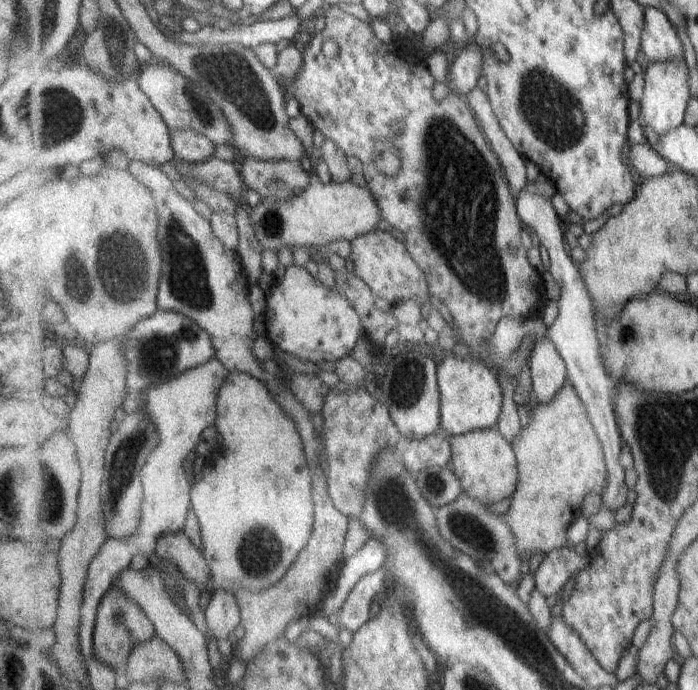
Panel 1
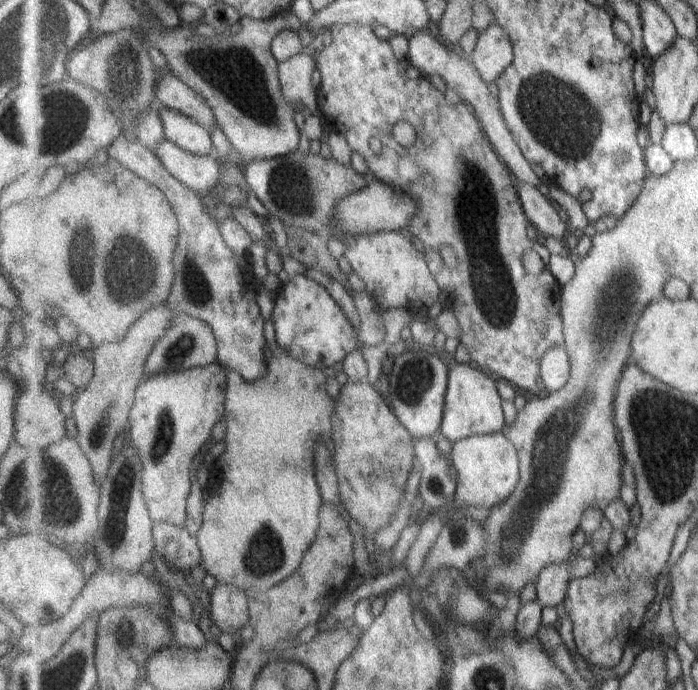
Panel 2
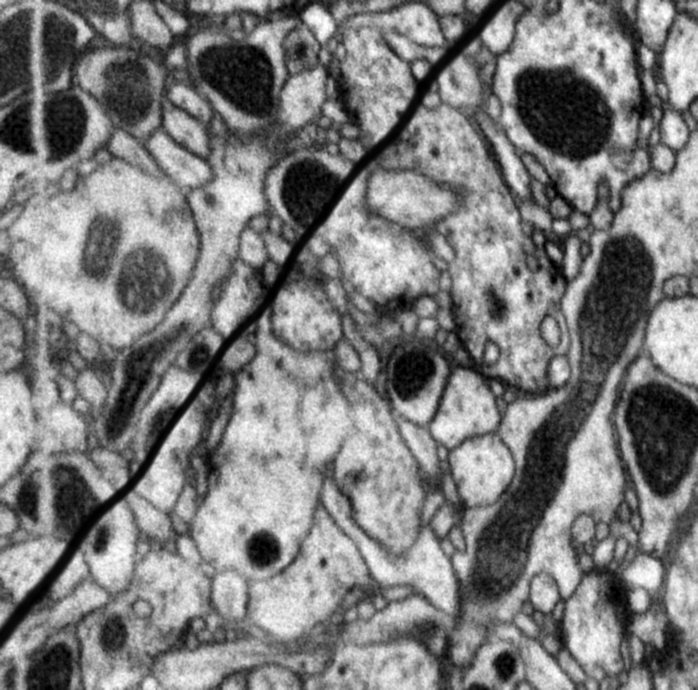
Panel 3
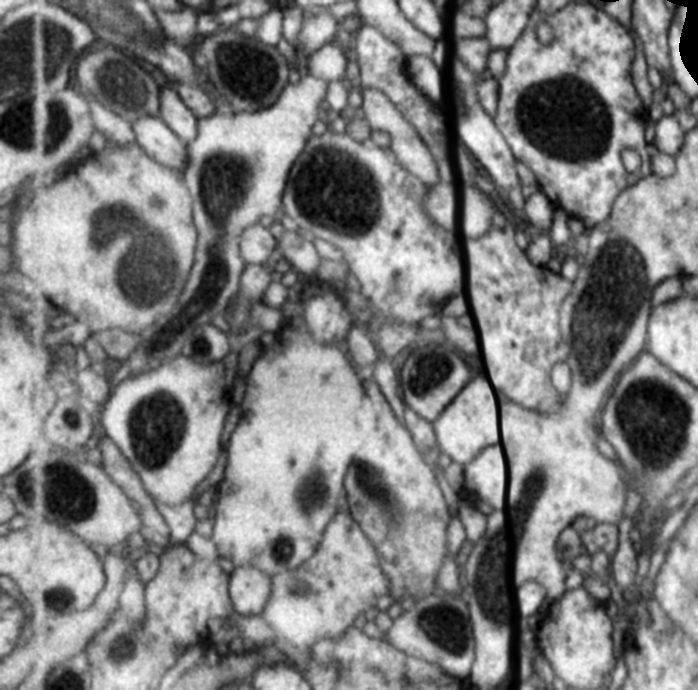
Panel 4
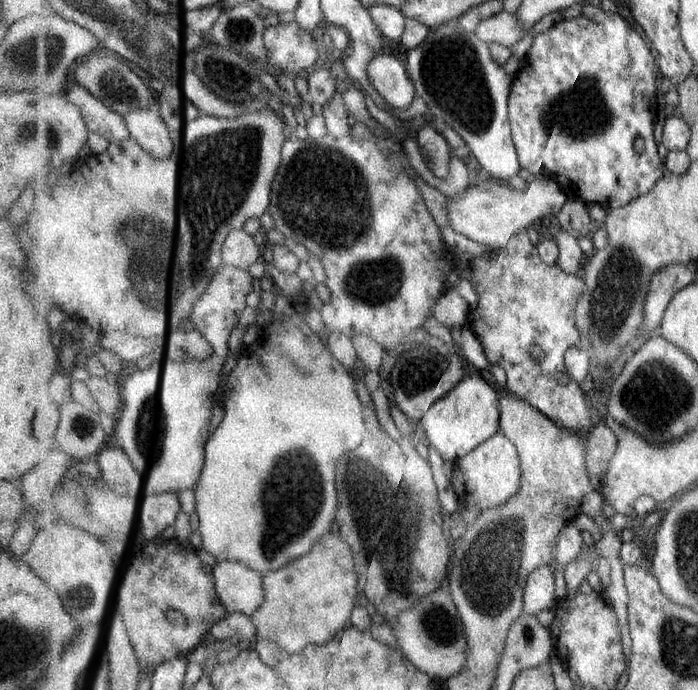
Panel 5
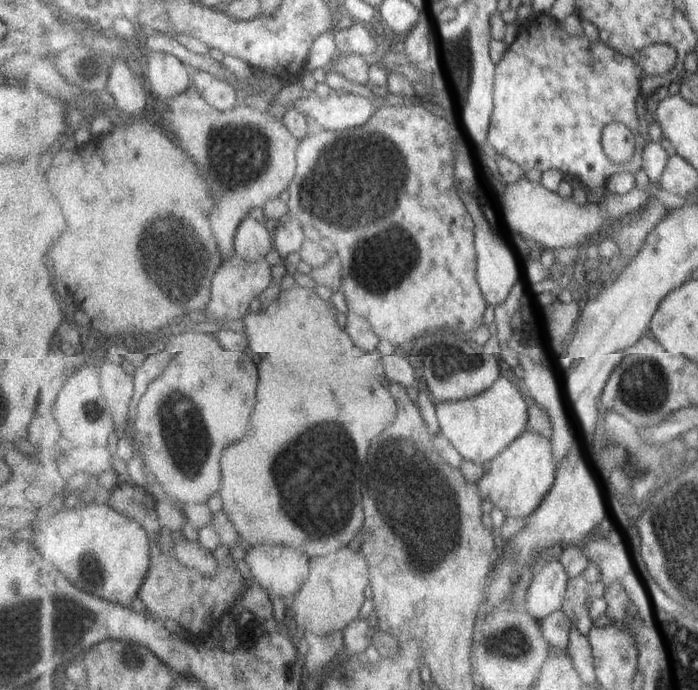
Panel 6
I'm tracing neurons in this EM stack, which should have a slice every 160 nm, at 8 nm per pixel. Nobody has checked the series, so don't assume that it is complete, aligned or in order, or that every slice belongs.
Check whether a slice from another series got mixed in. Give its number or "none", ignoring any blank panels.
none

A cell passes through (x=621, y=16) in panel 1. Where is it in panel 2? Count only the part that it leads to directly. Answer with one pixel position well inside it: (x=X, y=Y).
(x=625, y=8)

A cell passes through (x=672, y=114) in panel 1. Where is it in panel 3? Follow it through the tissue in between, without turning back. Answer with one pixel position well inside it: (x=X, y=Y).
(x=688, y=66)

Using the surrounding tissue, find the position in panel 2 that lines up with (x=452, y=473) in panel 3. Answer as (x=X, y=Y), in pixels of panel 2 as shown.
(x=456, y=476)

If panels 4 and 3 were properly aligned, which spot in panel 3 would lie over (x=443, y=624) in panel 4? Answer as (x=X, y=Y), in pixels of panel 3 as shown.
(x=423, y=622)

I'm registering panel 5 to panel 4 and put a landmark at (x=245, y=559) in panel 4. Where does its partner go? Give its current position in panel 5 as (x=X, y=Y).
(x=227, y=564)

